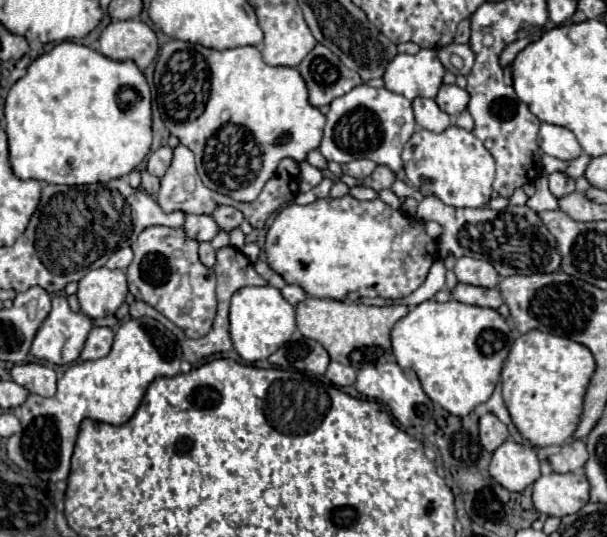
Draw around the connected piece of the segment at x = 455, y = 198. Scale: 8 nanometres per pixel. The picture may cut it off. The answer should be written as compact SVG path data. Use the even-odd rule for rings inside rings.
M450 125L442 133L416 129L402 151L404 171L408 181L422 193L440 197L452 207L484 207L492 195L492 181L496 163L488 149L474 133Z

